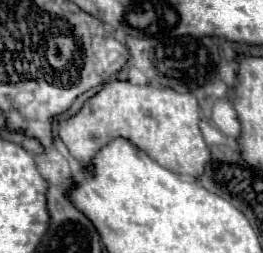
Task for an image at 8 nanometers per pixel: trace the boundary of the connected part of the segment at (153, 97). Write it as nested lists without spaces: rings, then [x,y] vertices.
[[[110,81],[94,95],[82,111],[60,123],[60,139],[68,147],[70,155],[90,169],[94,155],[106,147],[106,143],[122,137],[146,151],[150,159],[178,175],[202,175],[210,161],[210,149],[200,131],[200,105],[190,93],[176,93],[168,87],[132,85],[128,81]]]

